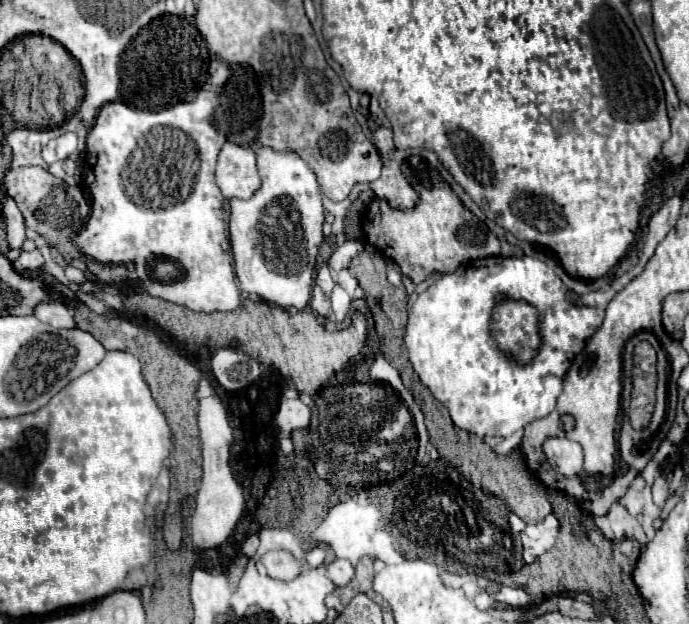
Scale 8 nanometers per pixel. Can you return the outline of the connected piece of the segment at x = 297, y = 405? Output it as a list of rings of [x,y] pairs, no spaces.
[[[299,398],[283,399],[276,414],[276,424],[284,432],[306,428],[310,424],[310,408]]]

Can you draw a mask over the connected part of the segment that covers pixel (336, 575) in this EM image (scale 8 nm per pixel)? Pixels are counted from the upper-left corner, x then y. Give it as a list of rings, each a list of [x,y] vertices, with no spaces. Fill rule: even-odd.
[[[334,560],[326,564],[326,576],[336,586],[346,586],[354,578],[354,566],[348,560]]]

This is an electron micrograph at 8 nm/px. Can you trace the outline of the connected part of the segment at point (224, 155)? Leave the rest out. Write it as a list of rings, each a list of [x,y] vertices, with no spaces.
[[[226,142],[216,164],[216,182],[226,198],[248,200],[260,188],[256,152]]]

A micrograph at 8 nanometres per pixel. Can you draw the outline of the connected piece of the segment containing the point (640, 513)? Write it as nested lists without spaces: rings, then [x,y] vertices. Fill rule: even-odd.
[[[632,484],[630,490],[628,490],[628,494],[620,500],[620,504],[626,506],[628,512],[630,512],[632,516],[636,516],[644,526],[650,526],[652,518],[658,514],[658,508],[656,508],[656,506],[652,504],[652,500],[650,500],[648,484],[644,484],[644,486],[640,486],[640,488],[638,488],[636,484]]]

